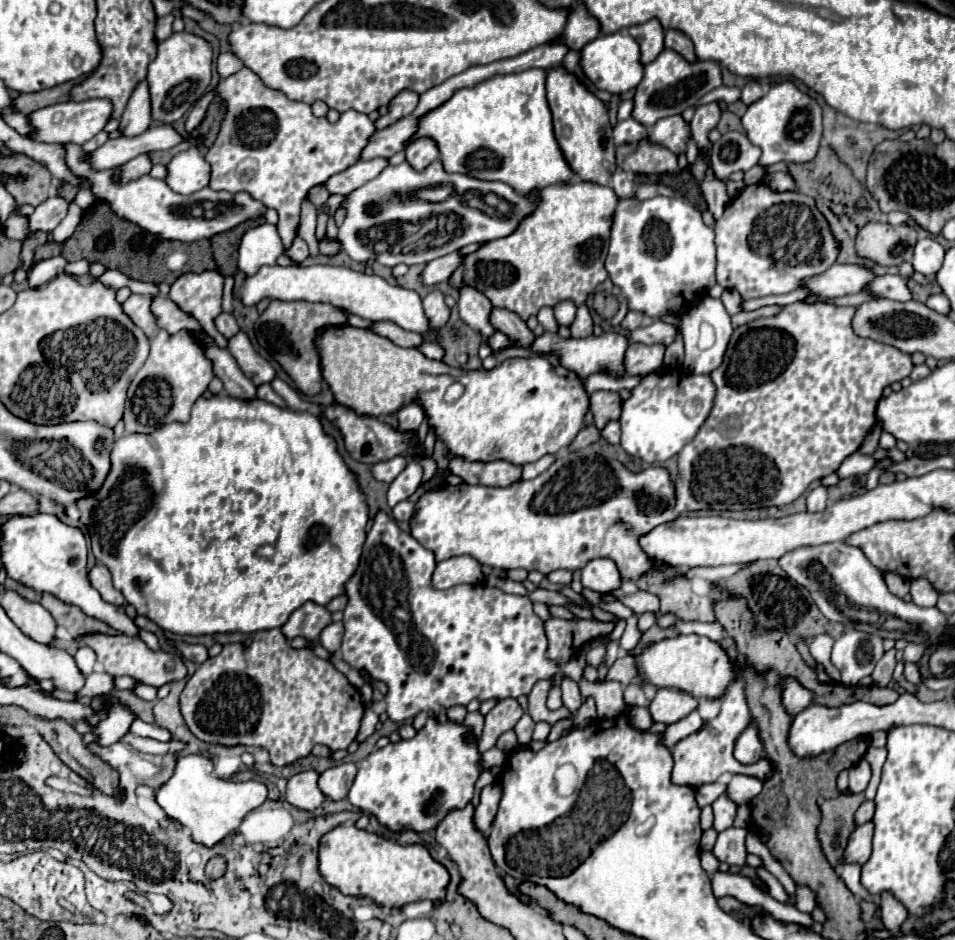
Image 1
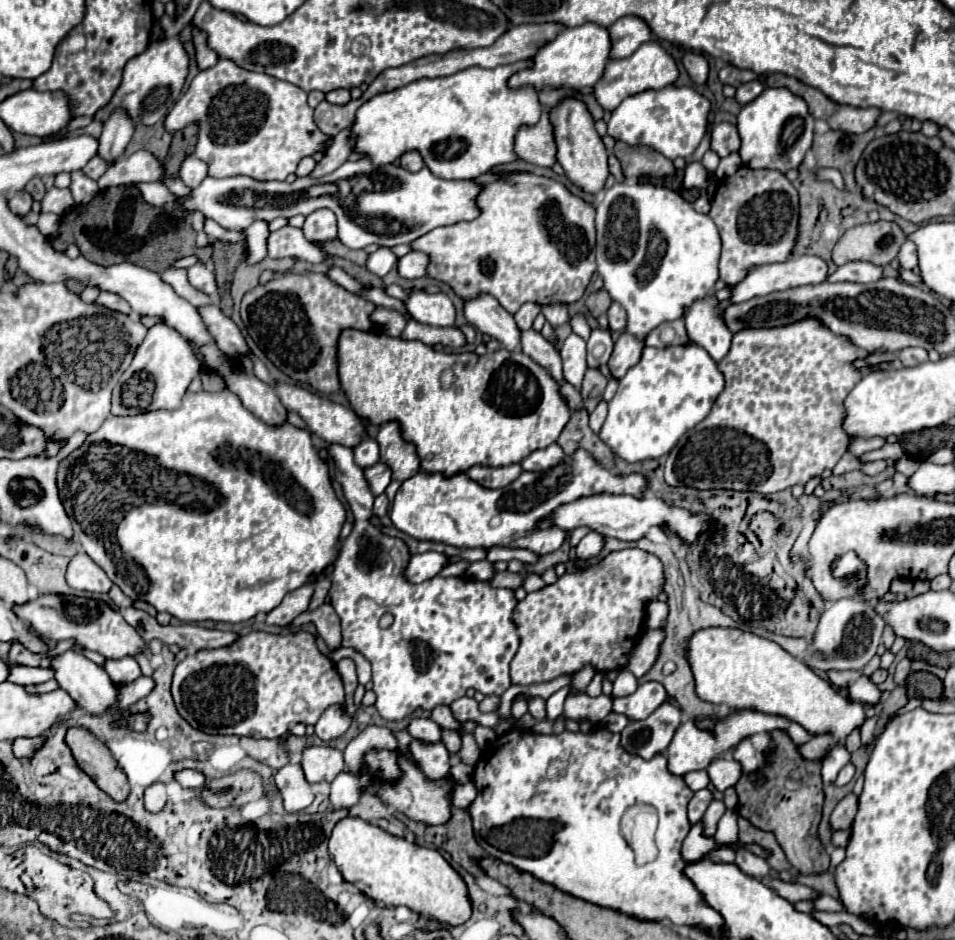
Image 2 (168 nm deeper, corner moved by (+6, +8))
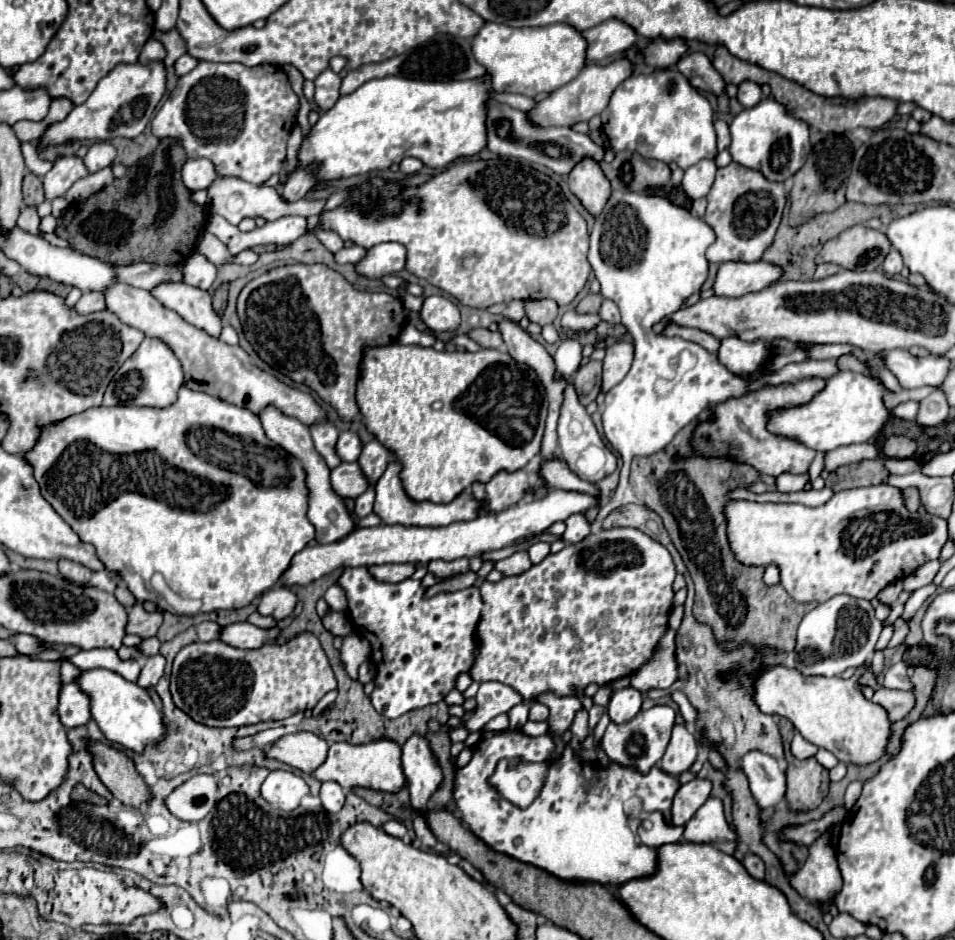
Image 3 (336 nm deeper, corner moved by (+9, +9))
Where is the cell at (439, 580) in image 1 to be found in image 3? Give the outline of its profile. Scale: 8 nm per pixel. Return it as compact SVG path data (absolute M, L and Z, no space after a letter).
M371 565L369 573L377 581L389 581L389 583L399 583L407 579L415 571L415 565Z

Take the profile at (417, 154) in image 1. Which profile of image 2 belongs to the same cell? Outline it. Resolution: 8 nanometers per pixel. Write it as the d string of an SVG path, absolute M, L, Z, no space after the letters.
M408 150L406 154L402 154L400 164L402 164L402 168L406 168L410 172L418 172L420 168L424 168L424 160L418 154L418 150Z

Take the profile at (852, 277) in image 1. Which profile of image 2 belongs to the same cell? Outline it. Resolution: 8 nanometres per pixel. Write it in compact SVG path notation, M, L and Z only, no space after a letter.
M796 256L780 264L756 266L734 286L732 302L746 302L778 290L822 284L828 280L828 264L818 256Z

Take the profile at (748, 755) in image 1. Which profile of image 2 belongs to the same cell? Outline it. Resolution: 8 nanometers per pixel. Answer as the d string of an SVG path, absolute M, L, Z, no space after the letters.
M744 738L744 740L736 746L736 750L734 750L732 756L734 756L734 760L738 760L738 762L742 764L744 774L752 774L752 772L756 772L756 770L760 770L760 768L764 766L764 754L758 752L758 750L752 746L750 738Z

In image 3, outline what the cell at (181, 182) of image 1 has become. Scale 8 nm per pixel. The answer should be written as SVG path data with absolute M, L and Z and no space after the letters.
M189 159L183 165L183 183L191 191L209 189L215 177L219 177L219 173L215 171L215 165L211 165L209 159Z

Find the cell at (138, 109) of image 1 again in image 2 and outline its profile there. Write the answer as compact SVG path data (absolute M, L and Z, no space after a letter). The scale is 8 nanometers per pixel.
M114 110L114 114L110 114L110 118L104 122L98 156L102 156L108 162L120 158L132 134L134 122L130 122L130 114L126 114L126 110Z

